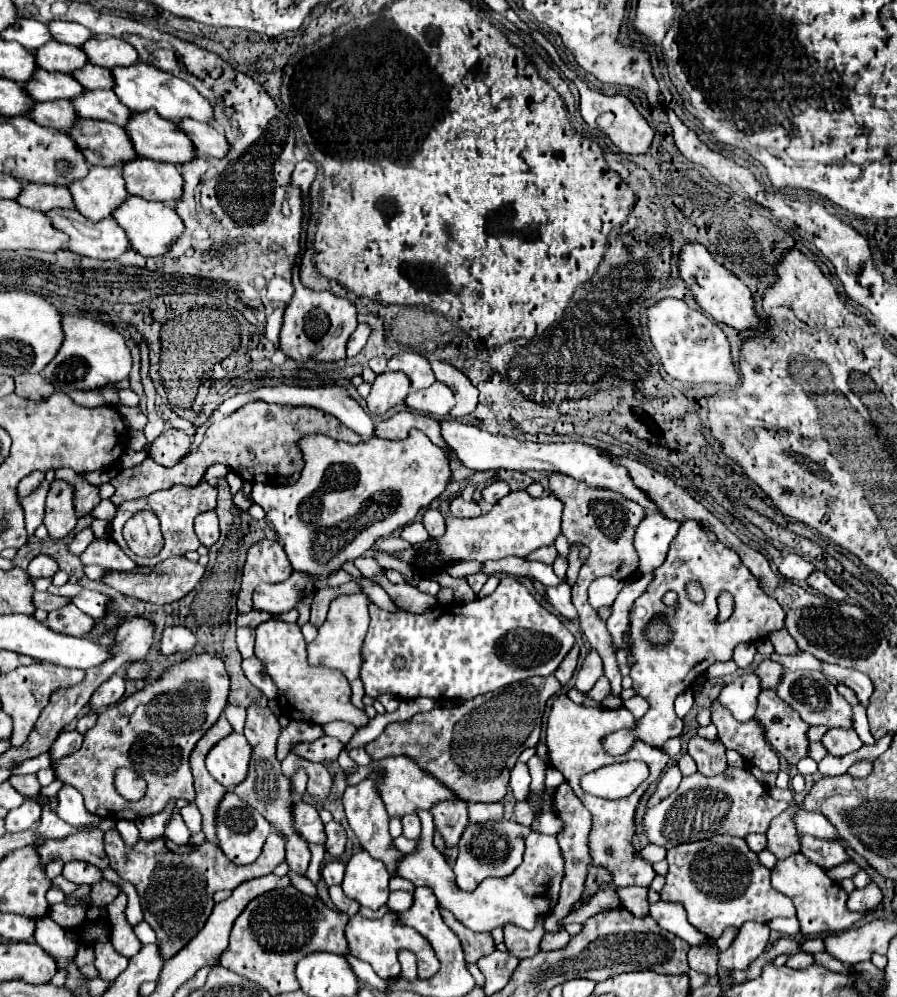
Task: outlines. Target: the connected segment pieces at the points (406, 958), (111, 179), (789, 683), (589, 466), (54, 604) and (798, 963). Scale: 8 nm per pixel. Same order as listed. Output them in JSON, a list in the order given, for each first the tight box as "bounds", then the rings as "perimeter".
[{"bounds":[399,952,418,981],"perimeter":[[[400,952],[400,962],[402,962],[402,972],[399,977],[408,981],[413,981],[418,978],[416,976],[416,962],[412,960],[410,952]]]},{"bounds":[70,166,130,222],"perimeter":[[[92,166],[88,176],[70,186],[72,198],[76,198],[76,210],[92,222],[112,218],[114,210],[120,208],[130,196],[122,170],[104,166]]]},{"bounds":[776,670,852,728],"perimeter":[[[814,670],[784,672],[784,678],[780,680],[776,694],[784,702],[788,702],[802,716],[802,720],[808,722],[810,726],[814,724],[824,724],[828,728],[850,728],[852,726],[852,720],[850,720],[852,708],[820,672],[814,672]]]},{"bounds":[440,420,660,512],"perimeter":[[[442,420],[440,426],[442,426],[444,440],[448,442],[448,446],[454,450],[454,454],[466,468],[472,468],[472,470],[500,470],[500,468],[538,470],[538,472],[548,472],[548,474],[560,472],[560,474],[568,474],[580,482],[586,482],[592,488],[608,488],[612,492],[618,492],[624,498],[640,504],[646,512],[660,512],[656,502],[632,482],[630,472],[624,466],[614,464],[614,460],[608,454],[604,454],[602,450],[598,450],[594,446],[580,444],[580,442],[566,442],[566,444],[522,442],[522,440],[508,438],[508,436],[494,436],[476,426],[462,424],[456,420]]]},{"bounds":[34,592,72,612],"perimeter":[[[36,592],[34,594],[34,606],[36,608],[42,608],[46,612],[52,612],[52,610],[58,610],[66,604],[70,604],[72,598],[66,598],[66,596],[58,596],[58,594],[52,594],[52,592]]]},{"bounds":[786,952,814,970],"perimeter":[[[798,952],[798,954],[790,956],[790,960],[786,962],[786,966],[788,968],[794,968],[794,970],[806,970],[812,964],[814,964],[814,956],[812,954],[806,954],[806,952]]]}]

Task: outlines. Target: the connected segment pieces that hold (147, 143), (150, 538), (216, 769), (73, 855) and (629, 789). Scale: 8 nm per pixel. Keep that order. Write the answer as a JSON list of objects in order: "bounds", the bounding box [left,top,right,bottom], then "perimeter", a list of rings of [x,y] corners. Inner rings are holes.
[{"bounds":[126,110,196,166],"perimeter":[[[154,110],[144,114],[134,112],[126,130],[136,146],[136,152],[148,160],[184,166],[196,158],[196,148],[184,130],[160,118]]]},{"bounds":[124,510,164,556],"perimeter":[[[146,510],[137,512],[132,518],[124,524],[128,548],[138,556],[156,556],[164,544],[158,518]]]},{"bounds":[206,732,252,788],"perimeter":[[[232,732],[222,738],[206,756],[208,772],[226,788],[236,788],[248,774],[252,746],[244,734]]]},{"bounds":[34,830,108,870],"perimeter":[[[94,830],[94,834],[74,834],[66,840],[52,840],[44,842],[42,846],[34,846],[36,854],[40,856],[40,864],[46,866],[48,862],[62,860],[66,862],[88,862],[100,870],[108,866],[108,856],[104,852],[104,832]]]},{"bounds":[580,762,648,798],"perimeter":[[[618,762],[598,768],[580,780],[580,786],[600,798],[624,798],[632,794],[648,778],[648,766],[644,762]]]}]

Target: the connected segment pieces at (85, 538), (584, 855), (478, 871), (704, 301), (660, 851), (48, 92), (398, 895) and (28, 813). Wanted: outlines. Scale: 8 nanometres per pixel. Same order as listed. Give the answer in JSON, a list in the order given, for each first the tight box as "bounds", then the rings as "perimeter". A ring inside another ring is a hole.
[{"bounds":[68,528,94,554],"perimeter":[[[86,528],[86,530],[82,530],[80,534],[76,534],[76,538],[68,544],[68,550],[70,550],[72,554],[80,554],[82,550],[86,550],[86,546],[88,546],[92,540],[94,540],[94,534],[92,534],[90,528]]]},{"bounds":[544,782,592,932],"perimeter":[[[564,782],[562,786],[556,788],[556,794],[554,794],[554,814],[560,816],[564,820],[564,830],[556,836],[558,838],[558,844],[560,844],[560,850],[562,850],[562,858],[564,858],[564,880],[562,880],[562,890],[560,890],[560,898],[558,898],[558,904],[556,908],[548,914],[546,922],[544,922],[544,928],[548,932],[556,932],[560,930],[560,920],[570,914],[570,908],[574,902],[580,900],[582,896],[582,890],[584,890],[584,880],[586,880],[586,868],[590,864],[590,854],[588,854],[588,832],[590,832],[590,824],[592,824],[592,816],[590,812],[586,810],[586,806],[580,802],[580,798],[574,794],[574,790],[570,788],[568,782]]]},{"bounds":[454,820,532,892],"perimeter":[[[498,820],[498,822],[484,822],[484,824],[476,824],[476,826],[466,826],[466,830],[458,842],[460,852],[458,852],[458,858],[454,864],[454,874],[456,874],[458,886],[466,892],[472,892],[488,876],[512,874],[516,870],[516,866],[522,862],[524,842],[530,832],[532,832],[530,828],[520,826],[514,820]],[[492,856],[498,856],[498,858],[492,860]]]},{"bounds":[678,242,758,330],"perimeter":[[[686,242],[680,248],[678,278],[694,294],[694,300],[700,306],[700,310],[710,314],[716,322],[728,324],[736,330],[758,328],[758,318],[754,314],[754,300],[750,296],[750,290],[730,270],[726,270],[720,262],[716,262],[706,246],[702,246],[698,242]]]},{"bounds":[638,844,666,864],"perimeter":[[[650,844],[650,846],[646,846],[644,850],[640,850],[638,856],[654,864],[654,862],[660,862],[660,860],[666,858],[666,850],[664,850],[662,846],[654,846],[654,844]]]},{"bounds":[24,70,84,102],"perimeter":[[[36,70],[32,82],[28,82],[24,88],[36,102],[72,100],[84,94],[84,86],[80,86],[80,82],[74,76],[52,74],[46,70]]]},{"bounds":[387,891,413,912],"perimeter":[[[393,891],[390,893],[387,906],[390,910],[404,912],[413,904],[413,894],[405,891]]]},{"bounds":[6,802,42,832],"perimeter":[[[24,802],[20,808],[14,808],[6,816],[6,832],[24,832],[30,830],[40,820],[42,808],[36,802]]]}]

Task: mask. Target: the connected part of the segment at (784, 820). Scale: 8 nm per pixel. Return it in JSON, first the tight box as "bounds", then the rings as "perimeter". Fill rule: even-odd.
{"bounds":[766,806,800,858],"perimeter":[[[790,806],[788,810],[784,810],[784,814],[776,816],[776,818],[770,822],[770,828],[768,828],[768,832],[766,832],[768,850],[770,850],[776,858],[788,858],[788,854],[794,854],[794,852],[800,850],[798,832],[796,832],[796,828],[794,828],[792,822],[790,822],[792,808],[796,808],[796,806]]]}

